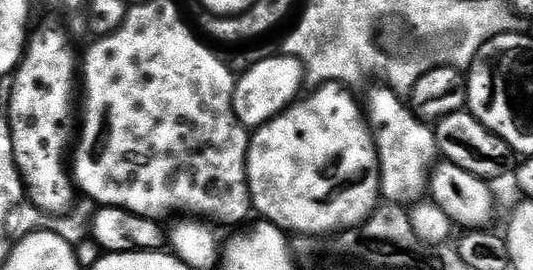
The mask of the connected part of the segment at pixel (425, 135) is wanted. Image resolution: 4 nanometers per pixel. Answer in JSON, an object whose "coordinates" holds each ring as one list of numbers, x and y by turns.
{"coordinates":[[386,84,379,85,364,98,364,113,366,121,370,123,370,132,374,135,374,146,378,150,378,163,380,164,381,197,390,204,413,204,427,193,430,185,430,175,439,157,438,141,434,138,434,131,421,118,414,115,413,110,405,101,402,102,390,91]]}

